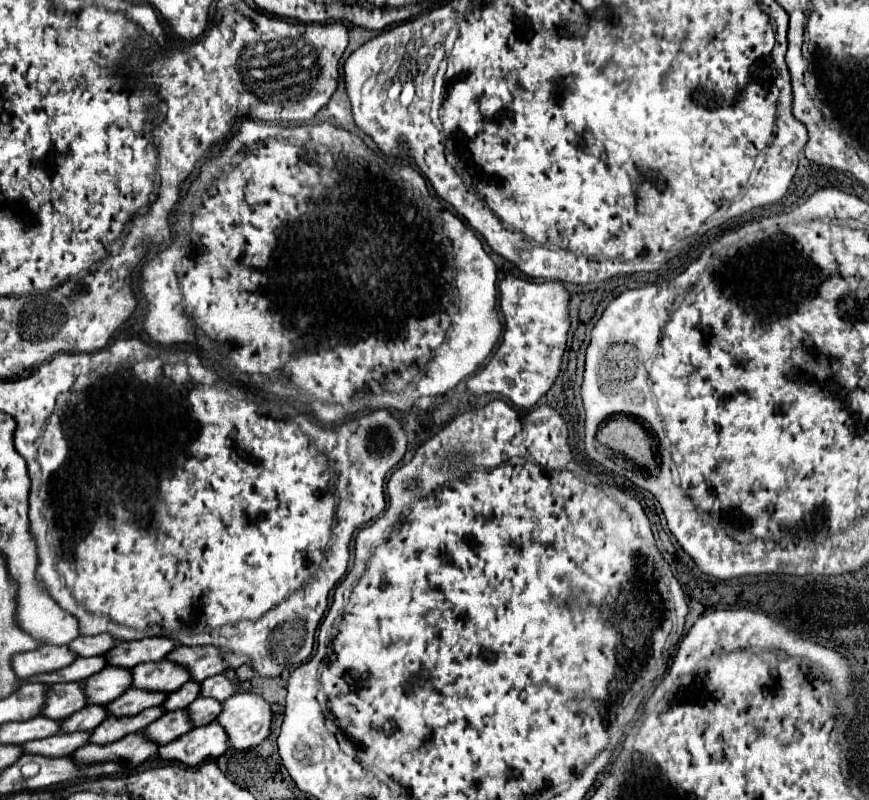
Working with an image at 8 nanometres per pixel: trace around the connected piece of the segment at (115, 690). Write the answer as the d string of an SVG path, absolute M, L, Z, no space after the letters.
M109 665L103 667L99 673L95 673L93 677L87 677L87 681L83 681L87 705L107 705L129 687L131 687L131 671Z

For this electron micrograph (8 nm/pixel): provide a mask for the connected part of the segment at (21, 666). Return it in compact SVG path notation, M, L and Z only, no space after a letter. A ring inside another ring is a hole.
M41 645L33 651L13 655L11 667L19 679L27 679L37 673L49 673L49 671L63 669L63 667L71 665L71 661L75 661L75 659L77 659L77 655L73 651L69 651L65 645L63 647Z

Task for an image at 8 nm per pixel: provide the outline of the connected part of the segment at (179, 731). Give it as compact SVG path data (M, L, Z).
M169 711L163 713L163 717L159 717L157 721L153 721L151 725L147 725L147 729L143 731L147 735L147 739L151 739L157 745L165 745L175 741L177 737L181 737L183 733L191 731L193 725L187 717L187 711Z

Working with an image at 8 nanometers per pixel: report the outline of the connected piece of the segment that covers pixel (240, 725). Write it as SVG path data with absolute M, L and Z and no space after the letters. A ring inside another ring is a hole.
M235 693L223 701L217 723L225 729L229 747L251 749L259 745L271 729L271 707L255 693Z

